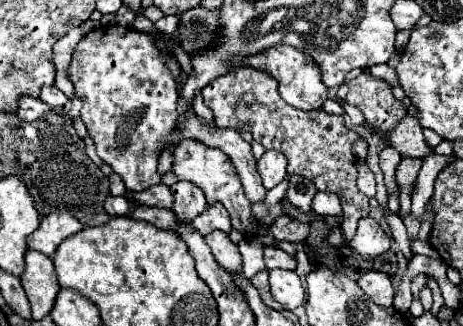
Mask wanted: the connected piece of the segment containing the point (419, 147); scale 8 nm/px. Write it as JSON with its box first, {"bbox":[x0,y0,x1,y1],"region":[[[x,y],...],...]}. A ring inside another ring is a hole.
{"bbox":[390,116,434,158],"region":[[[406,116],[406,120],[402,120],[402,124],[398,124],[398,128],[394,128],[394,132],[390,134],[390,146],[396,148],[402,156],[414,156],[414,158],[422,158],[422,156],[430,156],[434,154],[434,148],[426,144],[420,122],[416,122],[414,116]]]}

